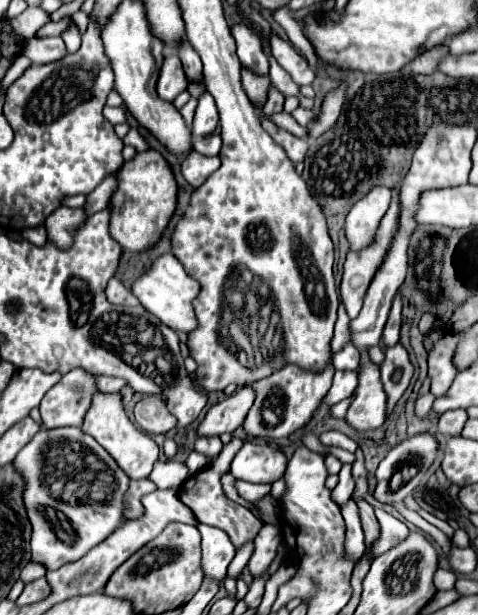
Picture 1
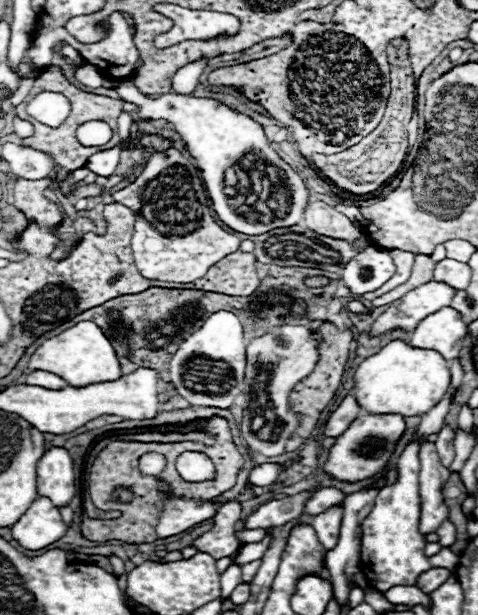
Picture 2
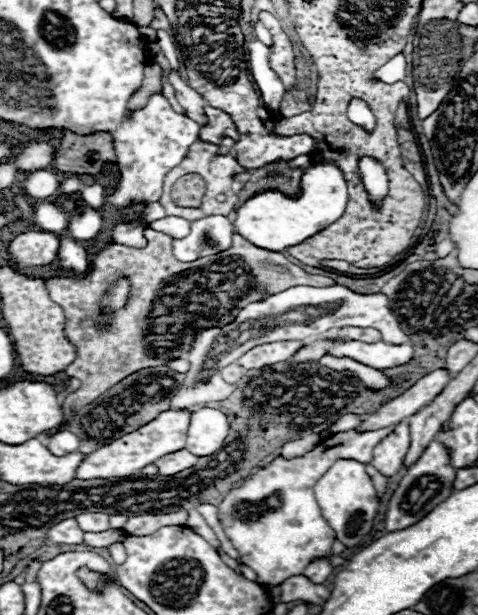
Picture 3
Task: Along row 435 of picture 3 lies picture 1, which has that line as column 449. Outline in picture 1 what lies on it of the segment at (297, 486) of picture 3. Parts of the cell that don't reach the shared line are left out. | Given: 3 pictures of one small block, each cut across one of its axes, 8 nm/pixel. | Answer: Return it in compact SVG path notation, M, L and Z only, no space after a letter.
M446 332L446 336L428 354L428 374L432 378L430 392L438 398L446 394L450 382L454 382L456 378L456 368L452 364L452 354L456 350L456 344L458 344L458 336Z

